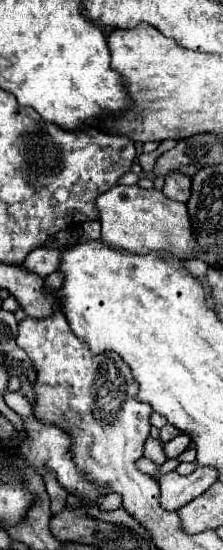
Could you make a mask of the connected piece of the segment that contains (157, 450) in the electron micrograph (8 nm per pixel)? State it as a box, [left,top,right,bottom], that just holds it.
[145,436,167,464]

